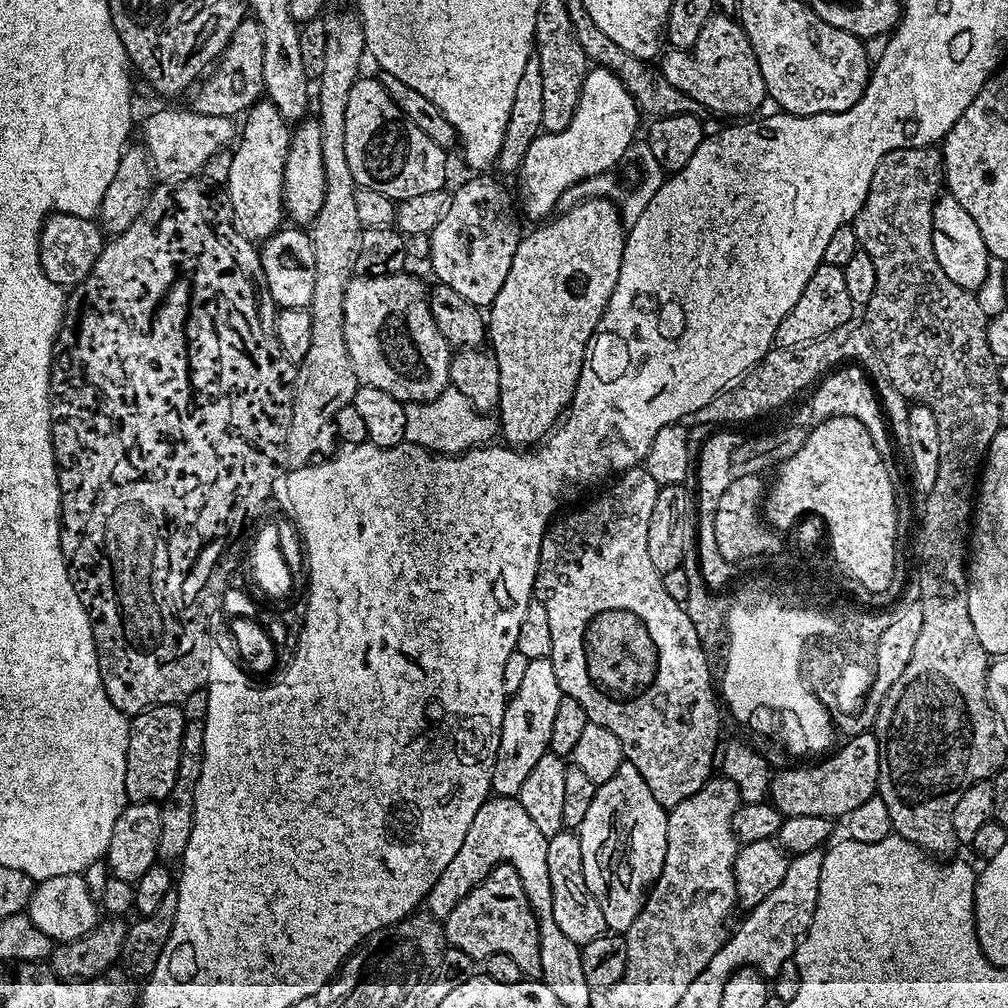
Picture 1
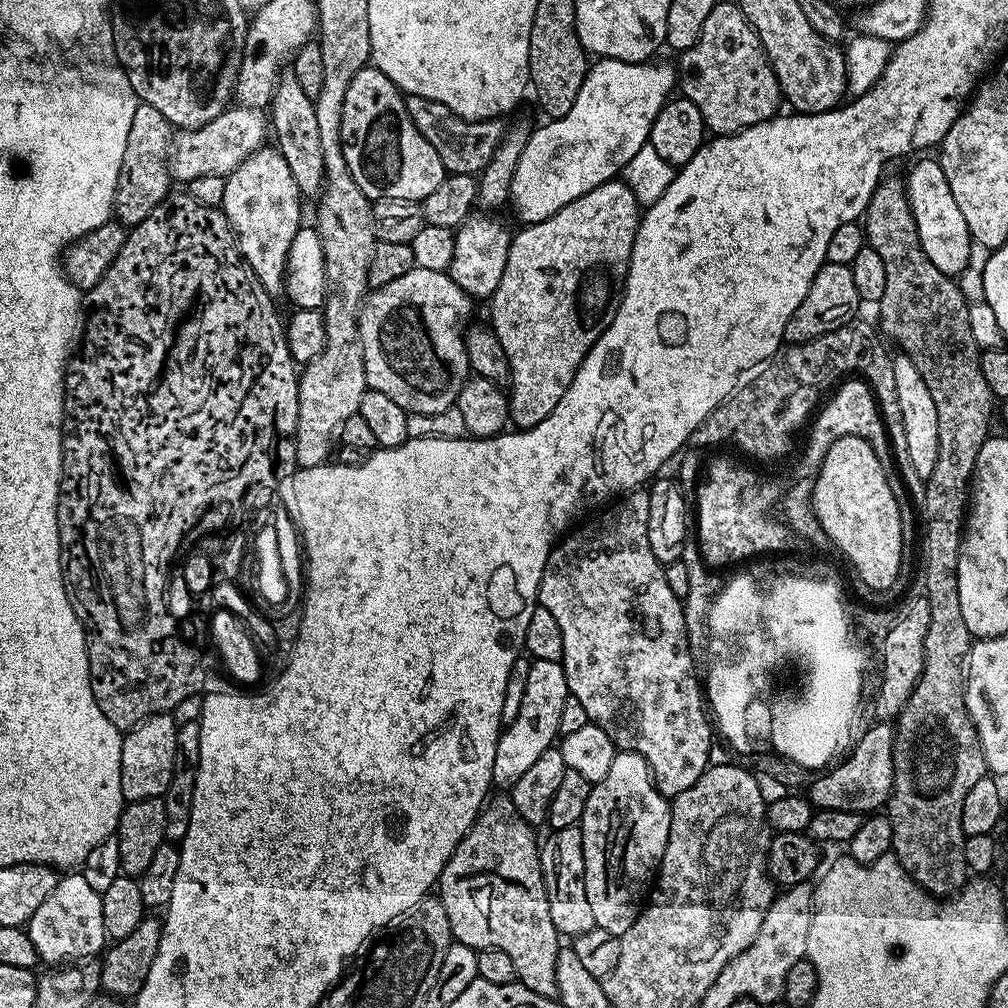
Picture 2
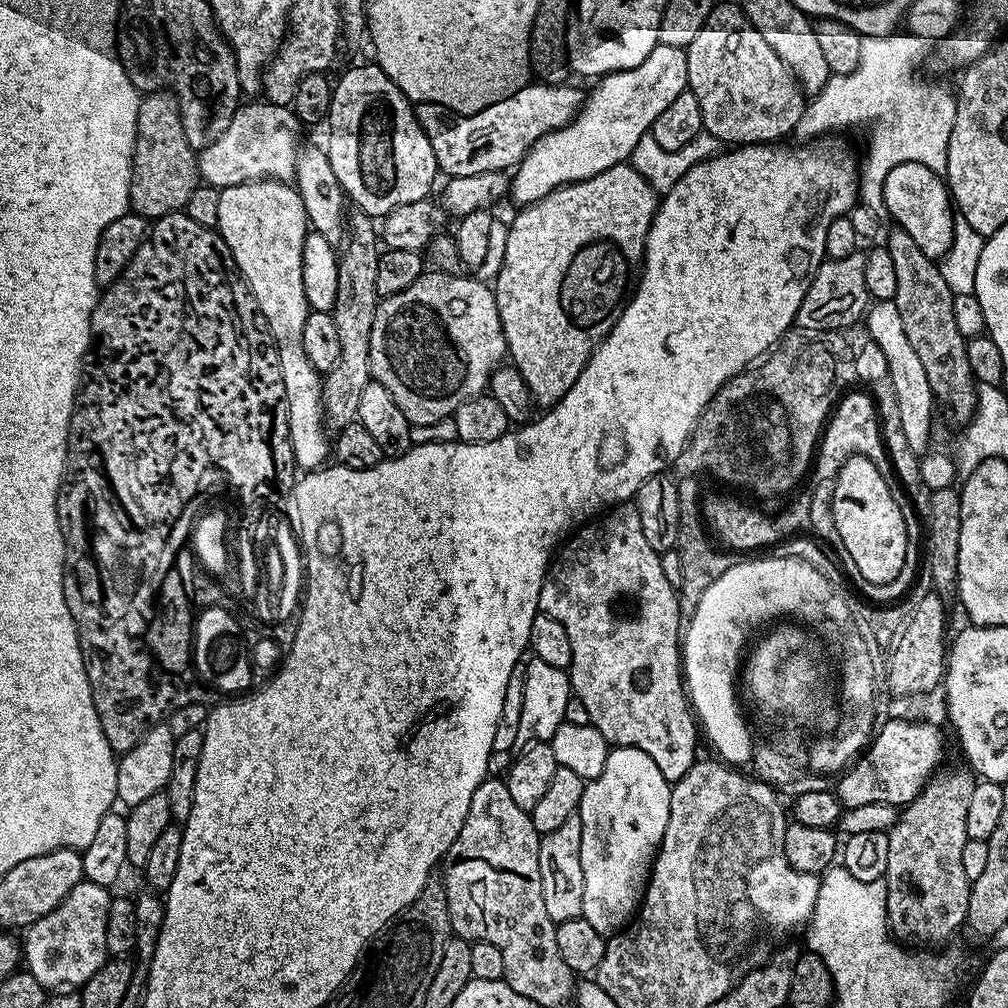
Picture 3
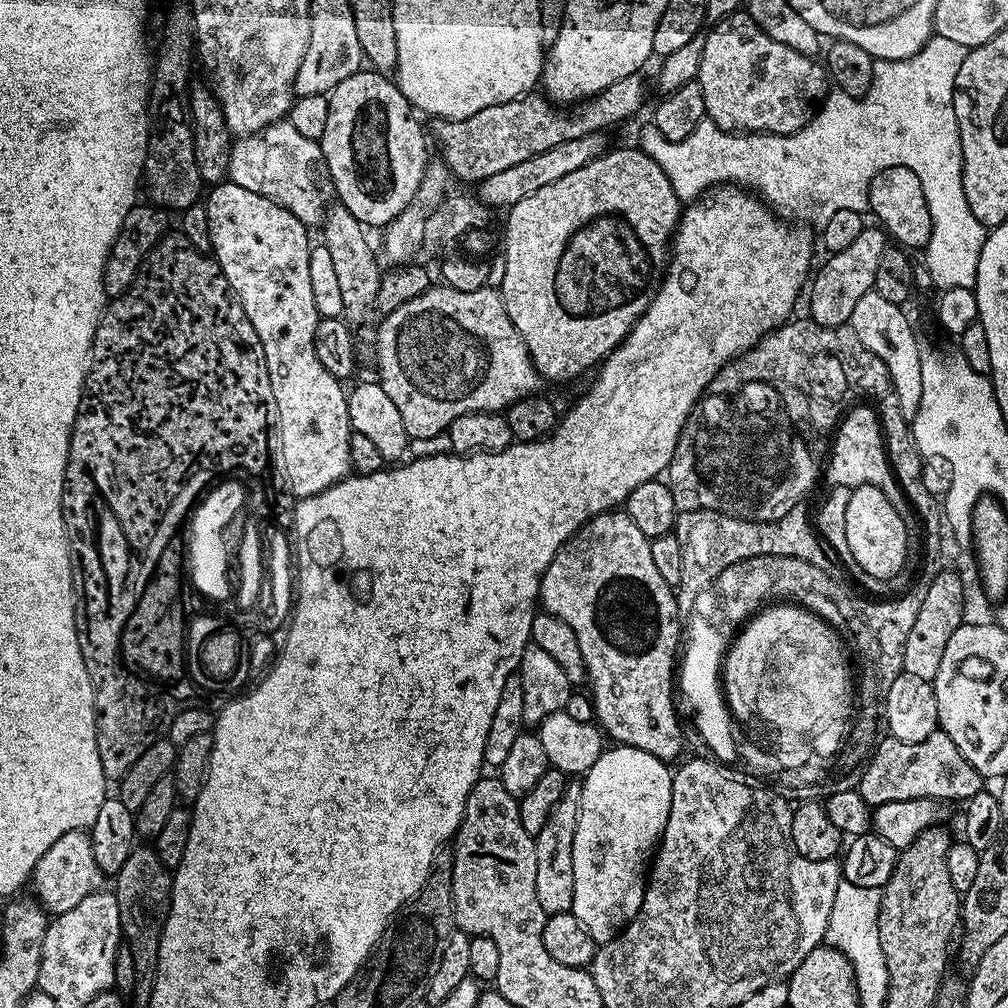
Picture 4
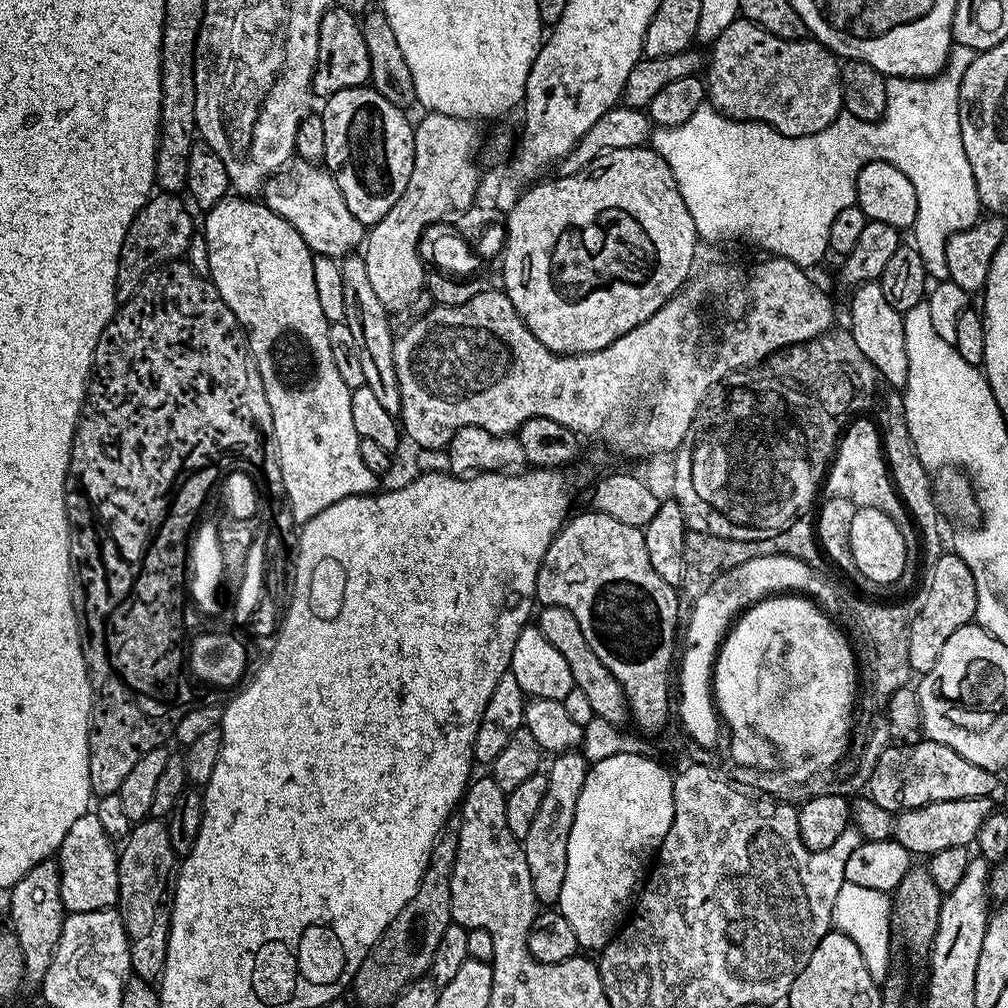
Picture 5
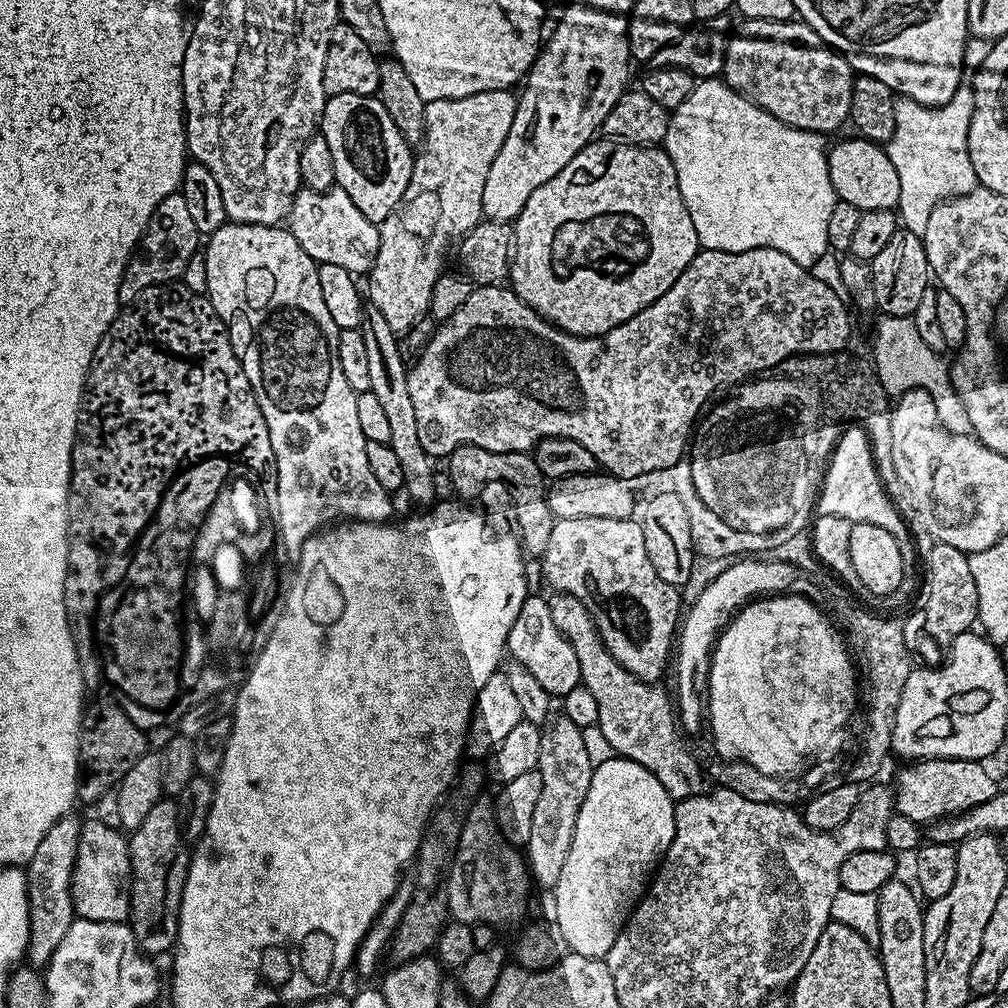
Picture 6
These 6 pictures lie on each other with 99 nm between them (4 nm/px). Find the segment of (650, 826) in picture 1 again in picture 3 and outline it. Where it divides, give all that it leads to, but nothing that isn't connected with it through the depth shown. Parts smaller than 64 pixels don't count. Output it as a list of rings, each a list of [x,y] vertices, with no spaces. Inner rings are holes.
[[[613,747],[606,758],[606,766],[597,780],[587,781],[584,785],[582,802],[578,813],[582,822],[582,850],[580,851],[580,861],[582,862],[582,910],[584,915],[582,919],[590,922],[598,934],[606,938],[611,938],[621,931],[637,915],[638,909],[644,899],[644,894],[648,886],[648,878],[652,875],[652,861],[655,860],[657,852],[660,850],[660,843],[666,834],[666,822],[670,822],[670,794],[672,793],[672,784],[666,778],[662,778],[662,770],[654,766],[654,758],[637,748]]]

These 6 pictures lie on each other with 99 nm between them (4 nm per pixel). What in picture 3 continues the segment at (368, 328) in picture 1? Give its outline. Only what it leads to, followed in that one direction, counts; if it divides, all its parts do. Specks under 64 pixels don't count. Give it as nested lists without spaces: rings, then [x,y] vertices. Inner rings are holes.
[[[443,270],[425,271],[424,275],[419,276],[414,282],[410,282],[410,286],[406,286],[406,290],[402,290],[393,296],[386,296],[376,305],[376,313],[374,314],[374,326],[370,330],[370,362],[368,370],[371,379],[375,383],[386,386],[386,390],[390,390],[390,398],[394,398],[394,402],[398,402],[398,410],[402,410],[402,414],[406,414],[408,423],[413,426],[419,424],[436,424],[439,420],[451,417],[458,410],[458,406],[462,406],[462,402],[471,400],[474,396],[479,396],[489,387],[492,379],[492,373],[505,363],[508,356],[508,347],[506,346],[506,338],[502,330],[502,322],[498,314],[498,302],[496,301],[495,291],[491,287],[488,288],[480,280],[471,280],[470,277],[464,276],[468,274],[452,275]]]

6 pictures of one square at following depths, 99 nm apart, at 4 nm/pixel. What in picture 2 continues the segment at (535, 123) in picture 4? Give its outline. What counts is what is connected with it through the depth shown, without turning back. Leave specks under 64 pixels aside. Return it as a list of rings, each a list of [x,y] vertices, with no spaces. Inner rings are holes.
[[[408,96],[404,105],[418,134],[422,134],[422,138],[426,138],[426,142],[430,142],[434,150],[438,150],[438,158],[442,158],[442,166],[448,174],[471,176],[483,172],[486,162],[490,162],[504,136],[505,125],[499,119],[463,120],[461,116],[442,106],[442,102],[434,102],[434,98]]]

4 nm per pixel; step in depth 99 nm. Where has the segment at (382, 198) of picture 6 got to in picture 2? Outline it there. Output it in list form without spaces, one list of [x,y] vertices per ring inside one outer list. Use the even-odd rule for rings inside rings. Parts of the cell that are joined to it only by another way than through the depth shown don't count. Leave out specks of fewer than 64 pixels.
[[[375,66],[358,70],[346,89],[346,103],[342,105],[342,154],[346,154],[346,166],[350,166],[354,182],[373,202],[382,198],[422,202],[438,190],[446,175],[438,150],[418,134],[404,101],[396,83]]]

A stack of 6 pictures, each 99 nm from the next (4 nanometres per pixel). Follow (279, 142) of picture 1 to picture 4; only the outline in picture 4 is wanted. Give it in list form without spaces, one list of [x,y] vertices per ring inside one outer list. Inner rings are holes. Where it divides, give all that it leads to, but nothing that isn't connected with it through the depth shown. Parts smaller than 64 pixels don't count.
[[[221,182],[209,192],[212,193],[208,200],[206,196],[206,207],[210,218],[210,252],[262,340],[270,383],[278,404],[279,459],[293,495],[296,498],[313,496],[349,475],[353,431],[348,420],[348,397],[345,389],[340,389],[343,388],[341,381],[336,380],[334,374],[329,374],[326,366],[318,362],[318,354],[314,354],[314,330],[321,317],[316,313],[314,293],[310,287],[309,229],[289,209],[242,186]]]

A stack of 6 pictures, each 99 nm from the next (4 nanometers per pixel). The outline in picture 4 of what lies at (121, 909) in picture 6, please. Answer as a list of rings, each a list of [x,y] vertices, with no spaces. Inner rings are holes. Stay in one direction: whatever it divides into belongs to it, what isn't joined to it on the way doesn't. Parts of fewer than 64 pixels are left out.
[[[87,831],[62,834],[62,838],[58,838],[58,842],[54,842],[54,846],[50,846],[50,850],[46,850],[42,858],[38,858],[32,868],[30,889],[32,888],[31,895],[40,902],[45,912],[52,916],[66,914],[66,910],[74,910],[74,906],[78,906],[82,898],[103,885],[100,883],[105,882],[106,876],[100,872],[98,863],[94,860],[91,844]]]

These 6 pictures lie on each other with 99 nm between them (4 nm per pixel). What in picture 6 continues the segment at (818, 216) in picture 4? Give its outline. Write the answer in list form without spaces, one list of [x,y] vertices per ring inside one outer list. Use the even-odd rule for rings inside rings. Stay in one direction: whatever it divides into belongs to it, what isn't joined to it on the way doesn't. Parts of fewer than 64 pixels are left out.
[[[704,78],[694,86],[690,98],[682,102],[682,106],[671,109],[668,118],[666,138],[662,145],[664,152],[674,162],[674,174],[678,174],[678,190],[682,190],[682,202],[686,202],[686,210],[690,210],[690,222],[694,222],[694,234],[698,234],[698,242],[701,248],[710,250],[726,250],[727,252],[741,252],[742,250],[754,250],[755,248],[773,248],[782,250],[798,266],[811,269],[823,258],[824,252],[829,251],[826,238],[826,225],[830,223],[830,210],[834,210],[838,199],[834,186],[830,182],[830,170],[828,169],[828,148],[824,144],[825,137],[818,132],[807,132],[786,126],[786,122],[778,122],[774,114],[762,110],[754,102],[750,102],[742,94],[738,94],[724,83],[720,78]],[[962,86],[941,108],[927,108],[907,98],[896,101],[896,129],[888,139],[886,151],[890,162],[898,170],[900,179],[900,203],[899,207],[916,208],[917,233],[923,234],[926,230],[926,222],[930,214],[943,200],[950,200],[954,196],[970,194],[977,188],[974,165],[970,162],[970,150],[968,149],[968,135],[970,134],[970,118],[974,114],[974,98],[971,87]]]

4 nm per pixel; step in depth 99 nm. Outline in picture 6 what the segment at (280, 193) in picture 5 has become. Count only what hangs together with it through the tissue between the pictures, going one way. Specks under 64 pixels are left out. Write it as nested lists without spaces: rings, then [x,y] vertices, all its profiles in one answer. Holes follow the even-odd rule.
[[[338,186],[325,192],[301,187],[293,199],[288,229],[306,254],[317,264],[342,266],[355,276],[365,275],[372,268],[380,241],[379,227],[370,221]]]

